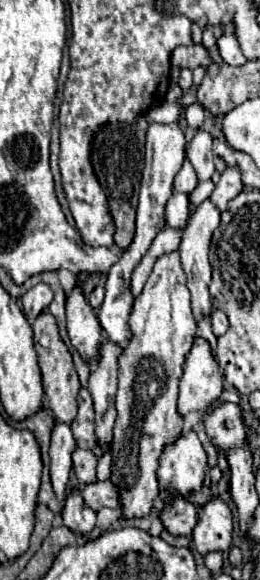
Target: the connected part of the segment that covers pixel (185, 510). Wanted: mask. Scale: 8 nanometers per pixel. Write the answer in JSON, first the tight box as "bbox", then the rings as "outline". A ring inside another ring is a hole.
{"bbox":[159,501,197,535],"outline":[[[175,501],[173,505],[167,505],[159,511],[159,519],[163,527],[171,535],[191,535],[191,529],[195,527],[197,507],[189,501]]]}

